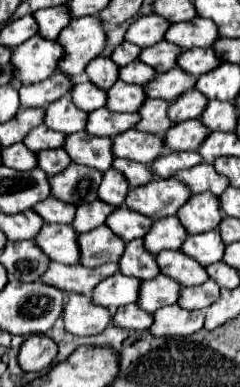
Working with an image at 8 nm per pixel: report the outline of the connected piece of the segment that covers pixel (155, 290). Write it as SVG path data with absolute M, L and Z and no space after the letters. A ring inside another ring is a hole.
M157 275L155 279L143 281L139 291L139 307L155 313L161 307L175 305L181 297L181 283L169 279L167 275Z

